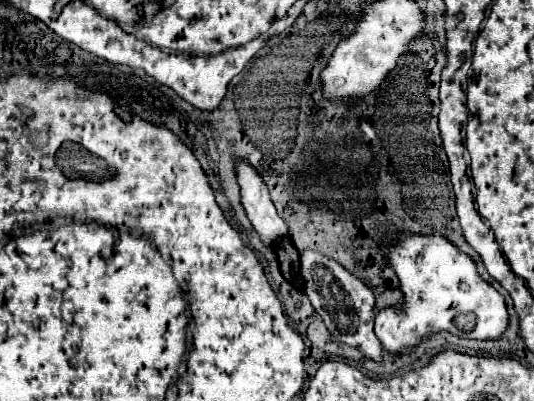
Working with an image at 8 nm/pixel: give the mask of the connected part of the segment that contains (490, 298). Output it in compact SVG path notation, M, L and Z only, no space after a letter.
M418 234L402 236L402 240L396 246L388 248L386 260L396 270L404 294L404 302L400 306L386 308L376 314L374 330L386 352L400 356L436 332L450 332L454 336L470 338L470 340L498 340L508 330L510 316L502 294L496 292L488 282L484 282L478 276L474 262L454 244L442 240L442 236L418 236Z

